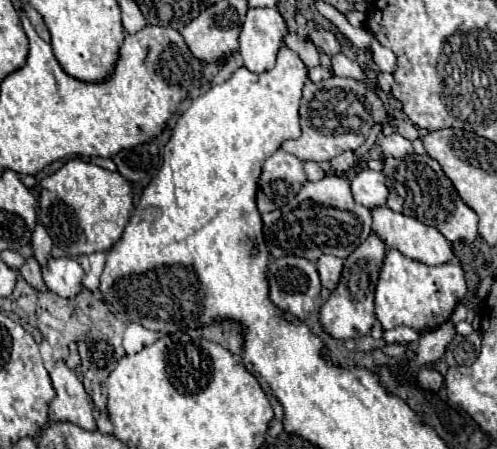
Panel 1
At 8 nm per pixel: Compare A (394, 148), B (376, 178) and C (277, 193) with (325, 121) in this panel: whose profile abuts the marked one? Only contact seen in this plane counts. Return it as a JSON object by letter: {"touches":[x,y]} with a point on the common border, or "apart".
{"A":{"touches":[402,135]},"B":"apart","C":{"touches":[291,153]}}

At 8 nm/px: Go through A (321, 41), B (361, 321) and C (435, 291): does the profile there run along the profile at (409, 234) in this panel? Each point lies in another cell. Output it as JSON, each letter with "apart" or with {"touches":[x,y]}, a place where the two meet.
{"A":"apart","B":{"touches":[378,238]},"C":{"touches":[415,259]}}

